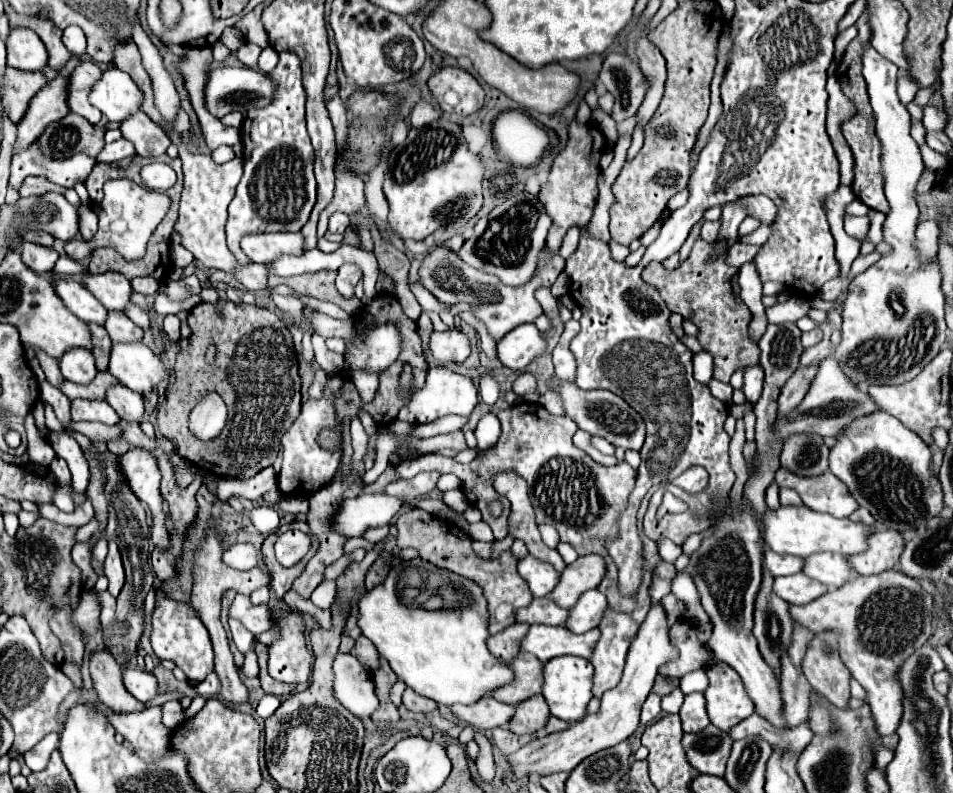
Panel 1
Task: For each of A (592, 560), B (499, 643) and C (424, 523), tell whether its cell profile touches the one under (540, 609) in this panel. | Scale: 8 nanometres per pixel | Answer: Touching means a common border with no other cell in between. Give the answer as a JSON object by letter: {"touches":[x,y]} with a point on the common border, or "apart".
{"A":{"touches":[557,603]},"B":{"touches":[523,622]},"C":{"touches":[522,608]}}

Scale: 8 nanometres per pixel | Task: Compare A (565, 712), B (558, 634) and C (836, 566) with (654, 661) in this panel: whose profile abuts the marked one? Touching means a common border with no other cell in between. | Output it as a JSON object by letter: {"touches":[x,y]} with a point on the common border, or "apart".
{"A":{"touches":[580,719]},"B":"apart","C":"apart"}

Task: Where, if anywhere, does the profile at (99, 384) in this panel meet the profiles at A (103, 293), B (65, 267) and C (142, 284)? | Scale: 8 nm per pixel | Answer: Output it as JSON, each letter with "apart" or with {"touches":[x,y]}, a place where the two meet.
{"A":"apart","B":"apart","C":"apart"}

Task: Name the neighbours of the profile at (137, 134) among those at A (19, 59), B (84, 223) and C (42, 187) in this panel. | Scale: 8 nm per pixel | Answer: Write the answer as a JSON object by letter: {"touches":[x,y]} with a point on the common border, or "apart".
{"A":"apart","B":"apart","C":"apart"}

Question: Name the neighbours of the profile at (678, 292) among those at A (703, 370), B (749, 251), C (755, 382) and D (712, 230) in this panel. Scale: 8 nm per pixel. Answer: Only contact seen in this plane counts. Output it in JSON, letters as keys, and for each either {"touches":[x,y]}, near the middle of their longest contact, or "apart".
{"A":{"touches":[712,361]},"B":{"touches":[729,265]},"C":{"touches":[750,365]},"D":{"touches":[706,241]}}

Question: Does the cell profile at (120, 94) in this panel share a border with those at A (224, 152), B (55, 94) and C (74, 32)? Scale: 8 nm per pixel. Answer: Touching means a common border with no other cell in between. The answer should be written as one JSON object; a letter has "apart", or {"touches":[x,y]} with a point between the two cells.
{"A":"apart","B":"apart","C":"apart"}

